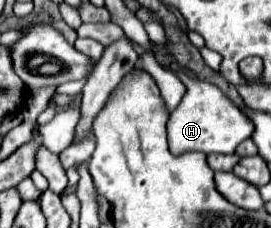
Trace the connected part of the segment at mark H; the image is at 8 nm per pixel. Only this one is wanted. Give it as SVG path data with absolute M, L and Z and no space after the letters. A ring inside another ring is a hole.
M182 78L186 94L168 120L168 146L172 154L202 152L202 154L232 154L236 146L252 136L254 126L242 110L230 102L214 84Z

